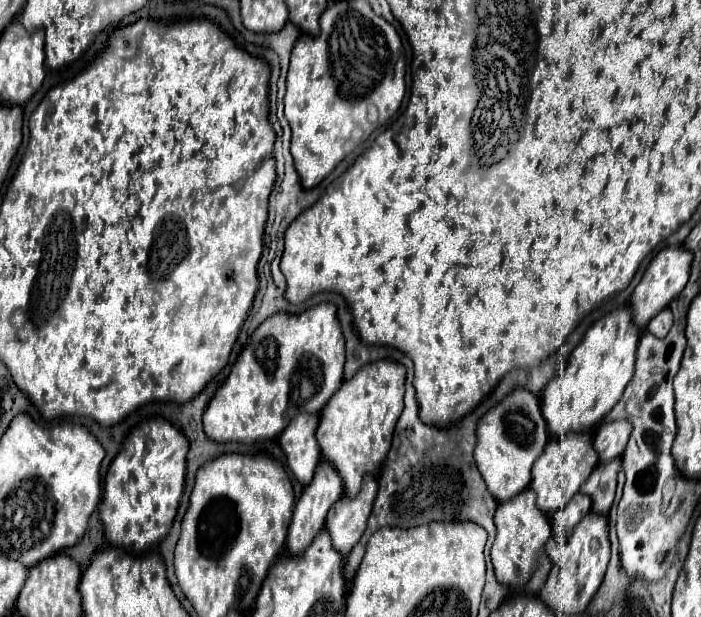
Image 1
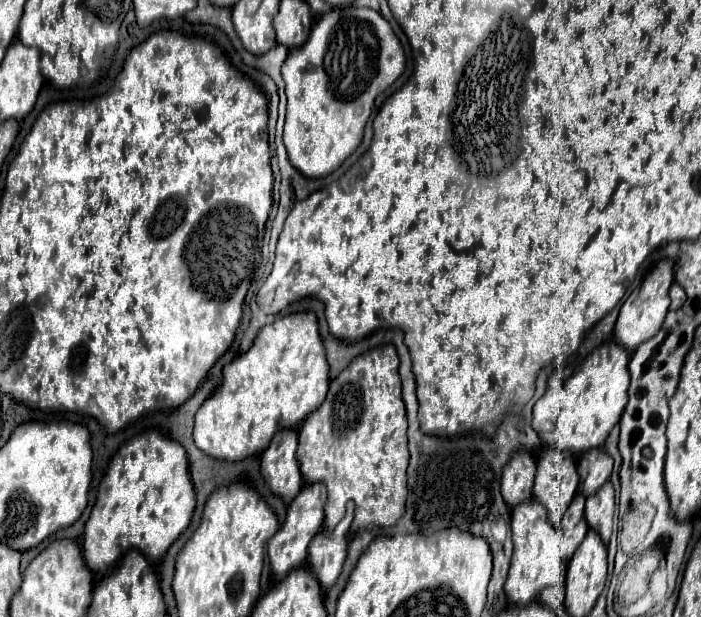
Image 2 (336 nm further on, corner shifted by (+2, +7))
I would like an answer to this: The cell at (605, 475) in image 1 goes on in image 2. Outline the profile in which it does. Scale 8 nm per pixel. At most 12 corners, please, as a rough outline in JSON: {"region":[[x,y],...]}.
{"region":[[606,482],[586,498],[588,526],[600,532],[604,544],[612,534],[614,488]]}

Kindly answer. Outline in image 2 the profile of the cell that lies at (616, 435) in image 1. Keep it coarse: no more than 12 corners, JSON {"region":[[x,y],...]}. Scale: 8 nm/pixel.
{"region":[[604,448],[578,462],[580,494],[592,496],[610,478]]}

